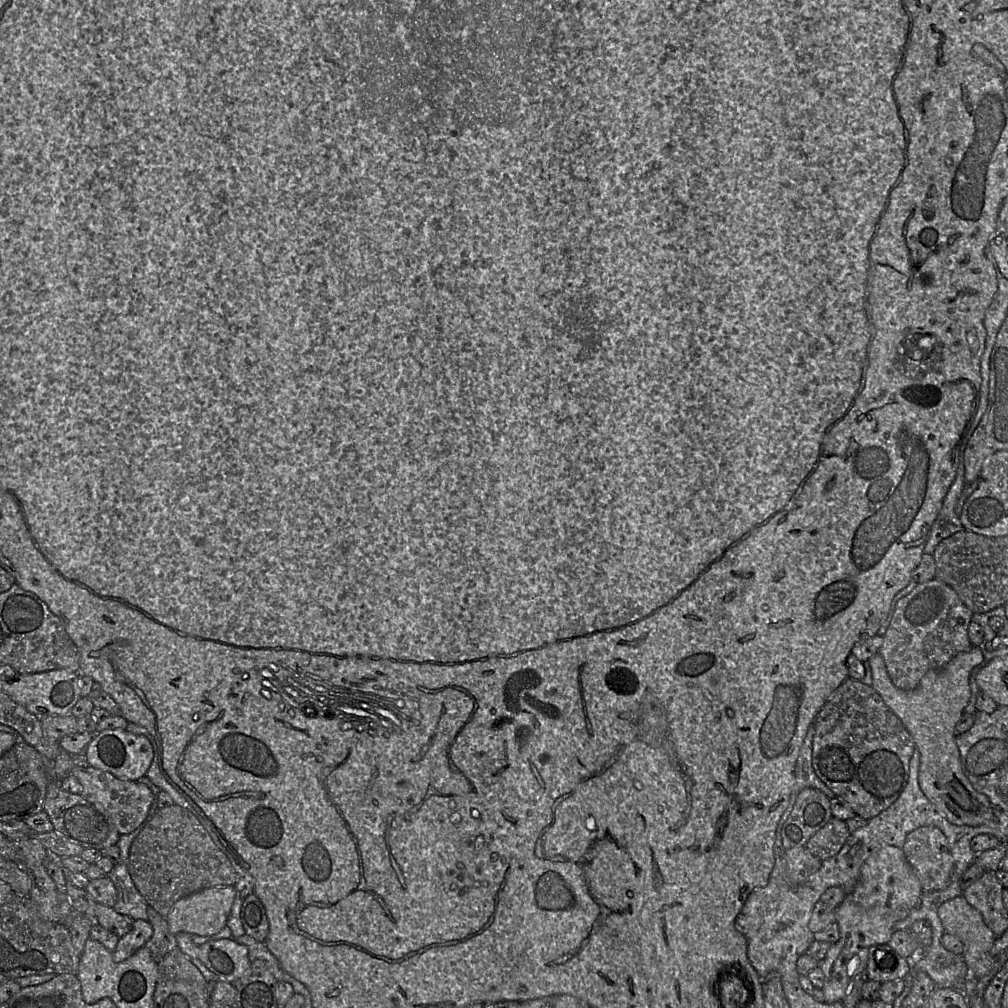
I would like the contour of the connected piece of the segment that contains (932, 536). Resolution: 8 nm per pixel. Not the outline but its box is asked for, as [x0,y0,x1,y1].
[923,445,965,554]

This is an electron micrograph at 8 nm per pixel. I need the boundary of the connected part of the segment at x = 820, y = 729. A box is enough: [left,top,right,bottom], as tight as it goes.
[813,677,916,821]

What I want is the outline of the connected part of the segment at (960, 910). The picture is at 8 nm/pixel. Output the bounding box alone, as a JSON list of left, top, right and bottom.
[937,895,996,979]

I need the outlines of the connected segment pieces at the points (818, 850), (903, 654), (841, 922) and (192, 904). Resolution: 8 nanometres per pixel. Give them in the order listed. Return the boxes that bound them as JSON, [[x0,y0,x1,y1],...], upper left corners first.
[[805,817,850,861],[878,578,972,690],[820,845,922,1002],[166,886,235,934]]

